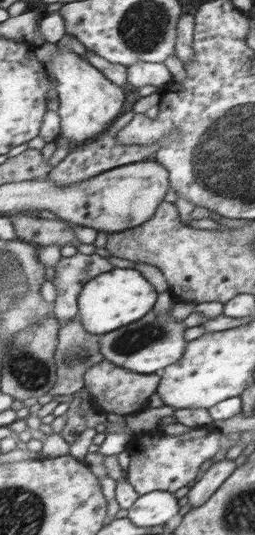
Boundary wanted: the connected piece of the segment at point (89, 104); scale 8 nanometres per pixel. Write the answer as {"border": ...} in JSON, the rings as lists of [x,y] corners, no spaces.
{"border":[[[64,48],[57,49],[56,57],[45,65],[58,93],[58,113],[62,118],[61,136],[67,138],[73,146],[84,145],[88,140],[101,135],[123,112],[123,104],[127,98],[125,90],[88,59]]]}

